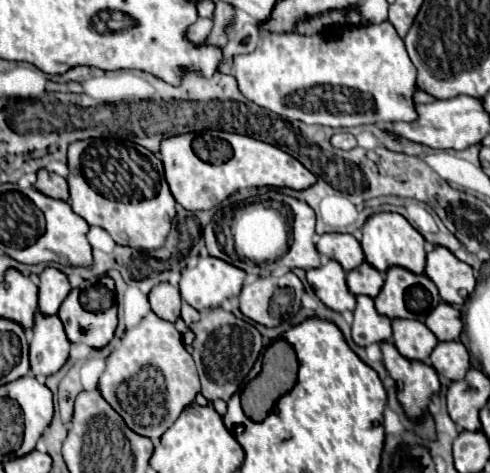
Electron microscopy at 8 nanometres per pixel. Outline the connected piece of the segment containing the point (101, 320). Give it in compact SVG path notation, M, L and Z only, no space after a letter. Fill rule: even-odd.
M72 289L58 311L58 317L64 323L70 343L84 343L92 349L106 347L114 337L116 307L112 305L106 311L92 313L82 309L78 297L80 297L80 291Z

